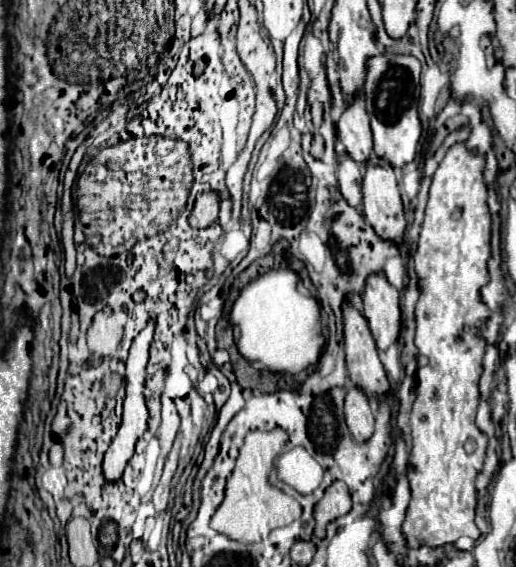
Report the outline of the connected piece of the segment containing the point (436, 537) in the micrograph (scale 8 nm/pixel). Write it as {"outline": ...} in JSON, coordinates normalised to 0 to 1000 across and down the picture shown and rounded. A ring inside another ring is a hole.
{"outline":[[[893,252],[878,256],[862,280],[855,284],[855,291],[847,295],[843,309],[839,309],[839,323],[831,330],[831,351],[828,351],[828,365],[824,365],[824,386],[816,397],[816,411],[812,411],[812,425],[808,425],[808,443],[800,446],[800,460],[804,460],[804,481],[812,492],[812,531],[804,538],[804,570],[808,570],[808,584],[804,584],[804,612],[808,612],[808,683],[804,683],[804,707],[797,718],[797,735],[793,735],[793,753],[797,753],[797,802],[793,802],[793,824],[797,831],[789,834],[793,855],[797,855],[797,884],[789,894],[789,908],[781,919],[781,947],[789,954],[793,968],[808,968],[820,961],[831,965],[851,965],[862,958],[878,958],[890,947],[905,944],[917,954],[924,954],[932,947],[924,926],[921,926],[921,841],[924,834],[936,827],[936,810],[940,810],[940,788],[944,788],[944,771],[924,757],[921,750],[921,725],[928,714],[928,690],[924,690],[924,675],[928,675],[928,661],[932,661],[932,637],[936,637],[936,623],[940,623],[940,601],[924,598],[924,584],[932,577],[932,570],[948,559],[948,545],[944,538],[928,527],[928,506],[948,499],[948,478],[944,478],[944,457],[952,450],[948,439],[948,425],[952,425],[952,407],[948,407],[948,372],[944,372],[944,326],[936,323],[936,295],[940,295],[940,280],[936,273],[913,273],[913,266],[905,259],[897,259]],[[882,365],[897,365],[897,383],[893,386],[878,386],[874,376],[882,372]],[[917,774],[921,778],[921,792],[905,795],[901,781]]]}

